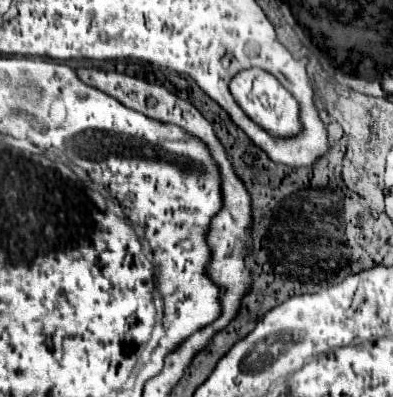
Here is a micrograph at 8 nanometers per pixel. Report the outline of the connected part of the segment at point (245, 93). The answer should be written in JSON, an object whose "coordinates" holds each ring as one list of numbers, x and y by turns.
{"coordinates":[[248,68,236,74,230,80,230,94,236,100,236,104,246,112,246,116,256,122,262,130,266,130,272,138,294,138,302,132,302,122,300,122,300,104,298,100,274,78,270,72,260,70,260,68]]}

